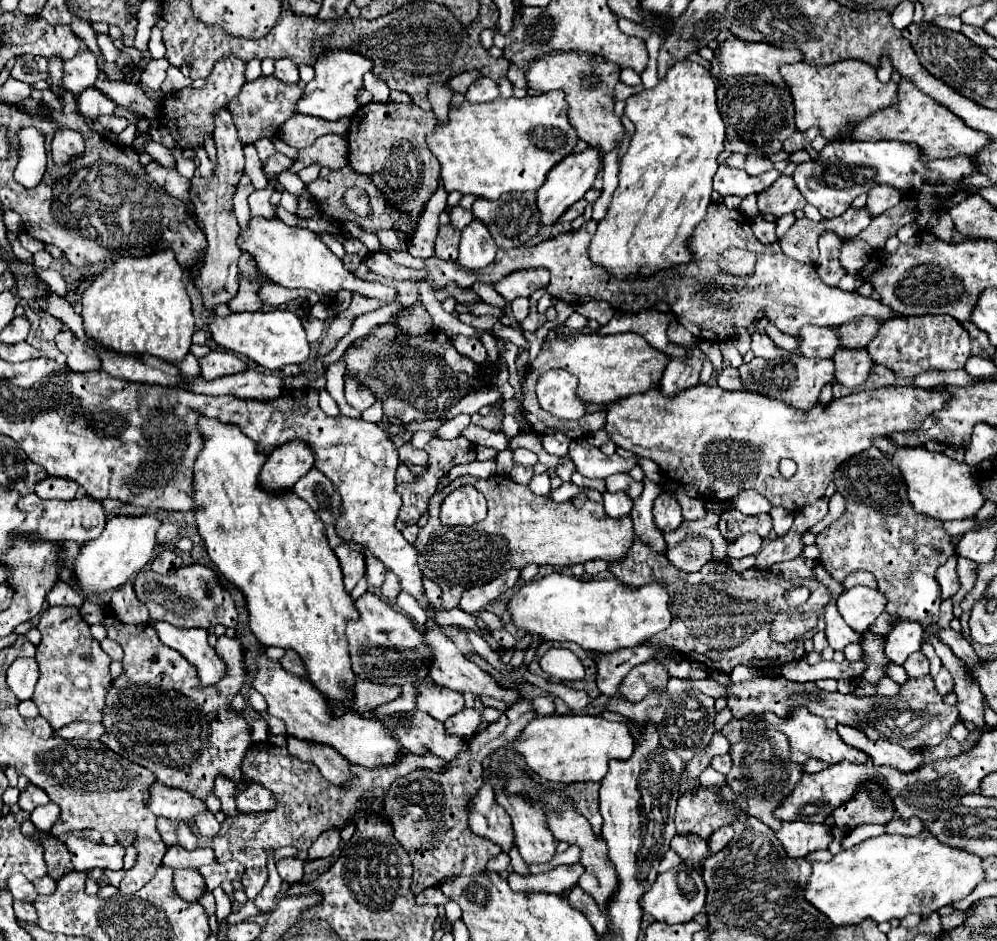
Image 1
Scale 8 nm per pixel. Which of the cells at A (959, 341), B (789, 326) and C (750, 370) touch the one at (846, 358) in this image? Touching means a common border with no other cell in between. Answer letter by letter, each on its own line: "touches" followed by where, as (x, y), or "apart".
A: touches (869, 356)
B: apart
C: touches (834, 367)

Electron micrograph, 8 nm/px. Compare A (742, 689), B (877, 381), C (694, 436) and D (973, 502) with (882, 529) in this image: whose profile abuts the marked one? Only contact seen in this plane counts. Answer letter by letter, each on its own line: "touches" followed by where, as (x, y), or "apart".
A: touches (958, 711)
B: apart
C: touches (847, 459)
D: touches (909, 495)

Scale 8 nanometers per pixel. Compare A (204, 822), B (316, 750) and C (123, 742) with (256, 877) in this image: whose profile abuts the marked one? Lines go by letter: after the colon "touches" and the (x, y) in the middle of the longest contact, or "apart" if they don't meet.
A: touches (218, 832)
B: touches (319, 771)
C: touches (256, 783)

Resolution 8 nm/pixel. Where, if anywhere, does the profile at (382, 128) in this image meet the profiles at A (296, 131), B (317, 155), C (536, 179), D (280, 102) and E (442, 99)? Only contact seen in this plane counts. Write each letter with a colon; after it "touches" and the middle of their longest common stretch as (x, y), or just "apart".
A: touches (348, 128)
B: touches (347, 151)
C: touches (432, 152)
D: apart
E: touches (435, 116)

